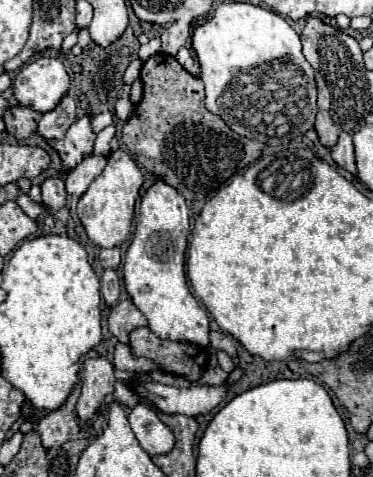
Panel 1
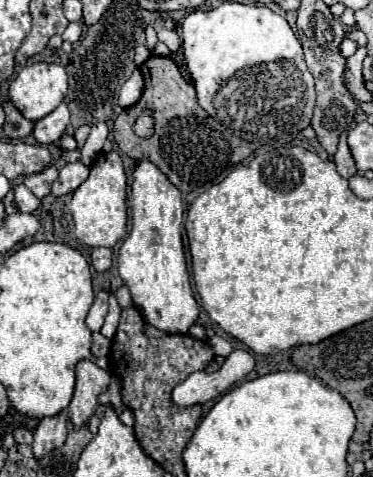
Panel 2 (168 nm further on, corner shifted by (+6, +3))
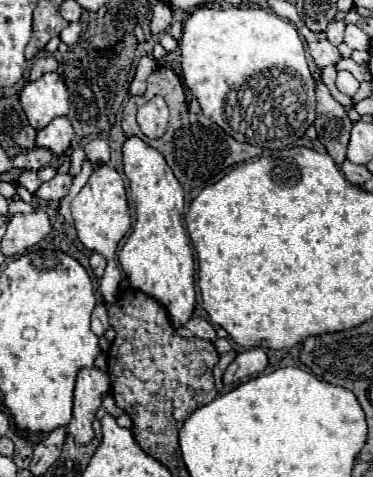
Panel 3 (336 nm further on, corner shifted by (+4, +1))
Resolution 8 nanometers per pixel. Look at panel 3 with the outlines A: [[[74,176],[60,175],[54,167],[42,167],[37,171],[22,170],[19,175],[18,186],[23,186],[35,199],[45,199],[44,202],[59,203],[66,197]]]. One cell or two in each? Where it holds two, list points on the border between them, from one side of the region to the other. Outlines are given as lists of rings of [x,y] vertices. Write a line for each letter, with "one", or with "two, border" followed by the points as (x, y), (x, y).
A: two, border (57, 173), (43, 182), (34, 193)

